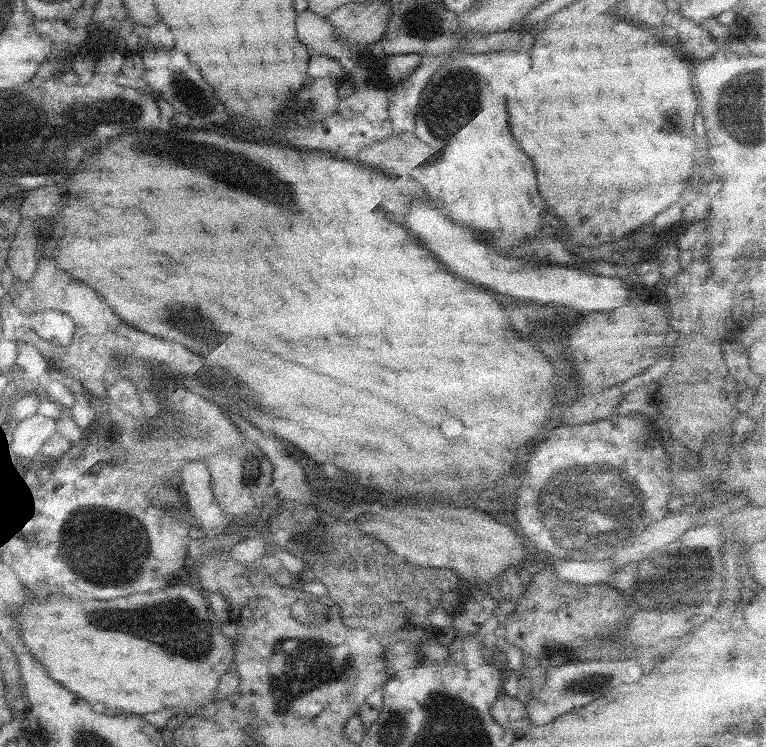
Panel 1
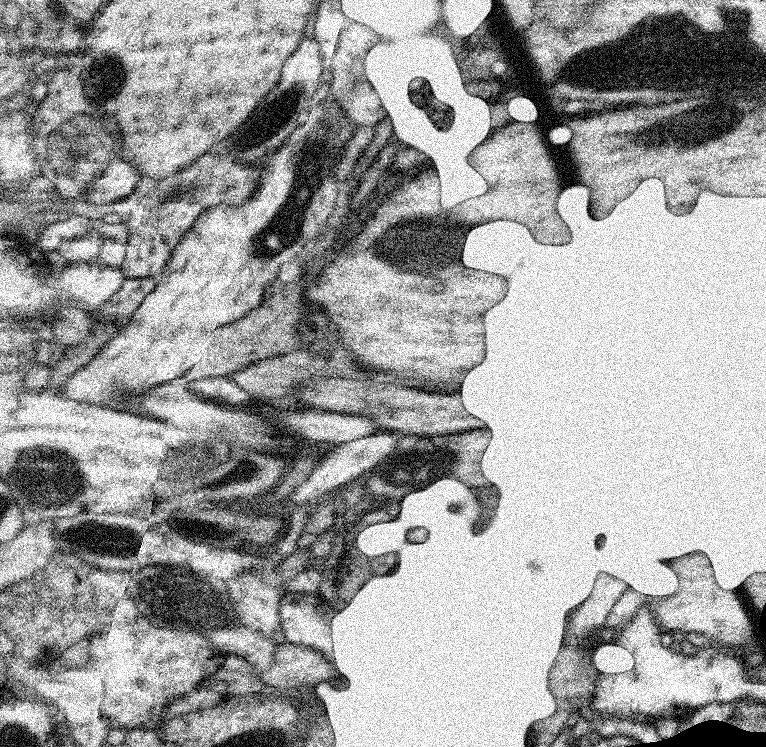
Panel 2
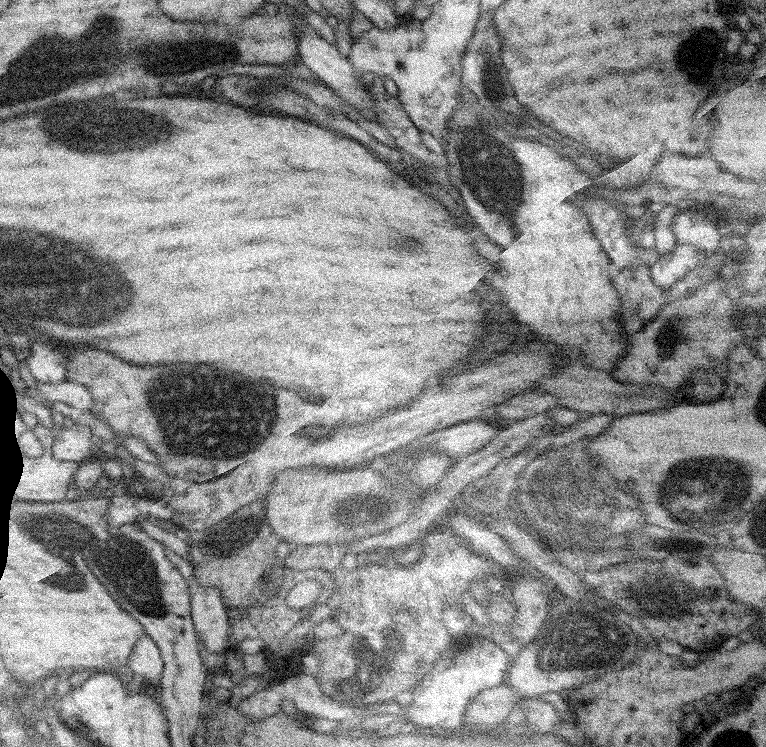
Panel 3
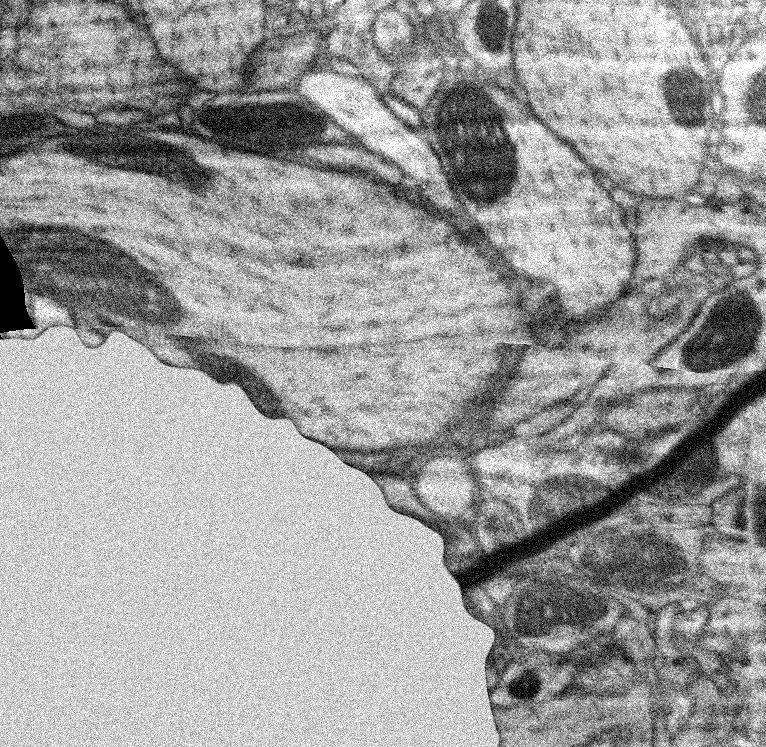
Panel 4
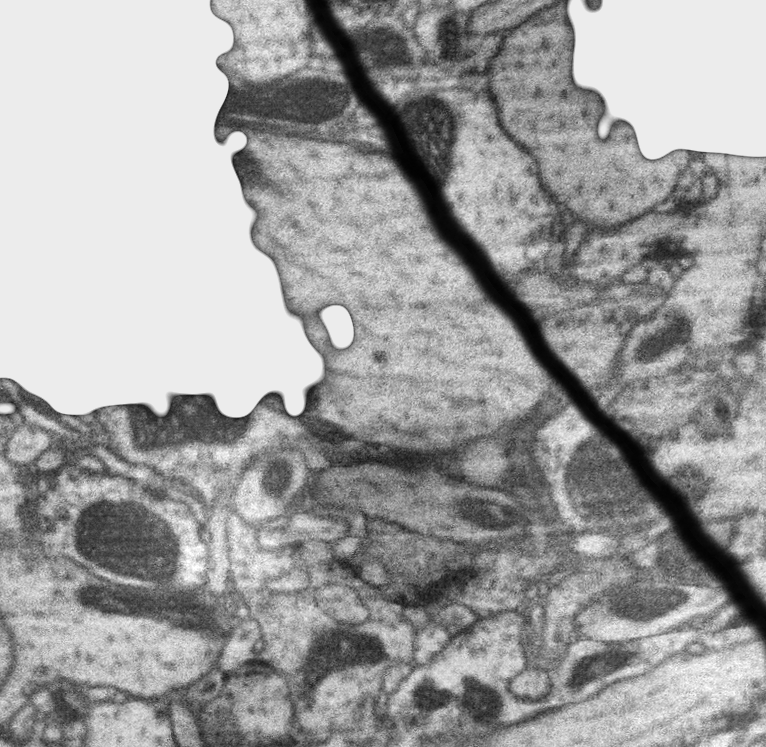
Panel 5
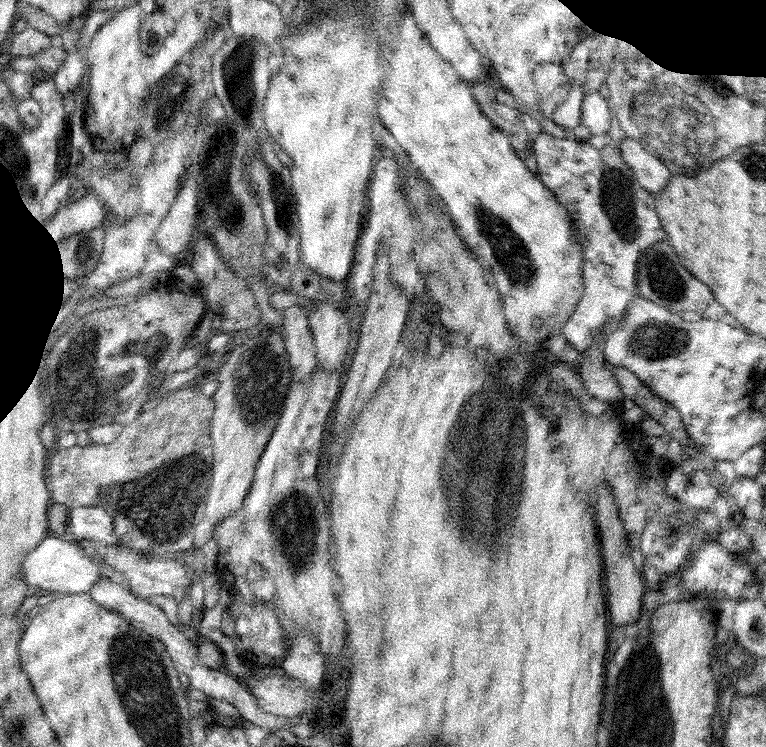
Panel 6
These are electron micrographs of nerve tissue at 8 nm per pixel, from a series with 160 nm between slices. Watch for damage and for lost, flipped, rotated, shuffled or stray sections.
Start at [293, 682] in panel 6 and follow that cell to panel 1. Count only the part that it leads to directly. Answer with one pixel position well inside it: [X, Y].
[28, 436]

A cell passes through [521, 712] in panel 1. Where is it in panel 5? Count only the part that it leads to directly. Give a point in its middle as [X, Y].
[529, 684]

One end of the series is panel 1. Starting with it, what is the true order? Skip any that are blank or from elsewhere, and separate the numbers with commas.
1, 5, 4, 3, 2, 6

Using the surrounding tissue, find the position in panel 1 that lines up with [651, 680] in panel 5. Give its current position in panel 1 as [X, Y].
[616, 707]

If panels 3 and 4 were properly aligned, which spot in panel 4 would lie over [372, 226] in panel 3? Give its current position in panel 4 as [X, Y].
[374, 267]

